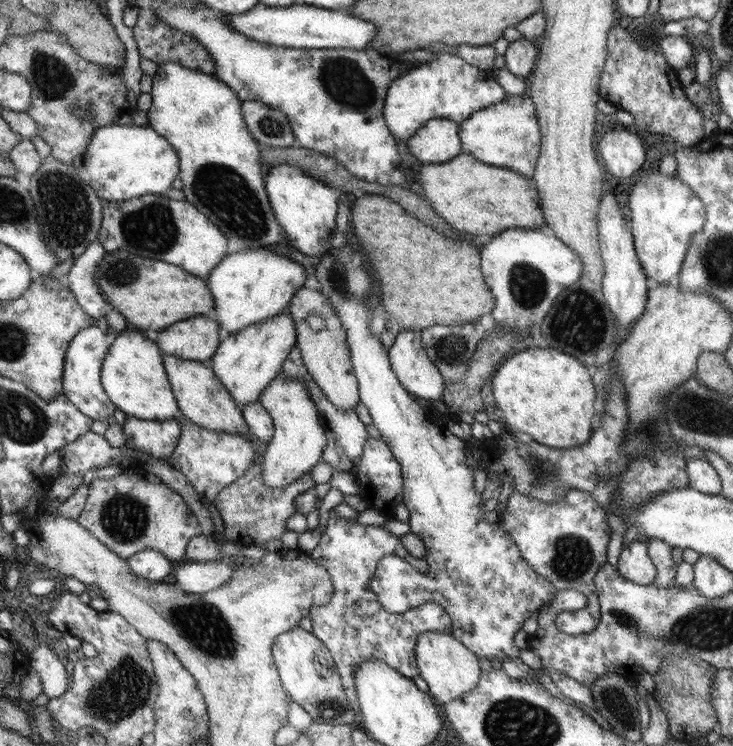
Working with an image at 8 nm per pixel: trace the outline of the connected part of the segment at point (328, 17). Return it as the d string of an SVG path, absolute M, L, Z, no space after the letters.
M263 2L244 14L222 14L246 38L258 43L296 49L354 49L368 46L376 28L370 22L362 22L343 11L328 10L324 7L301 5L295 2L287 7L269 7Z

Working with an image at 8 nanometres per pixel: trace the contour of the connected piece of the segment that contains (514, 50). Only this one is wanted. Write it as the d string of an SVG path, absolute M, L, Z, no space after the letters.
M524 39L516 40L510 43L503 55L505 68L526 80L538 64L538 54L539 44L524 41Z

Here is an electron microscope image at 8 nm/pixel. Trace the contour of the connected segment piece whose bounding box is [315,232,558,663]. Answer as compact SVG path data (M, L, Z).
M350 232L335 235L330 248L320 258L315 269L318 291L327 295L339 318L343 320L343 327L347 329L351 362L358 376L359 400L372 417L372 424L380 431L381 439L388 443L392 454L401 463L404 478L403 504L410 512L407 523L410 525L410 533L423 540L423 560L427 562L430 571L421 573L403 558L389 554L379 561L374 580L370 582L370 590L378 595L379 601L392 614L402 614L426 604L444 609L451 615L454 623L452 633L479 658L494 663L518 658L521 650L516 646L515 634L522 629L525 620L532 618L532 615L553 599L558 590L523 558L522 551L503 527L498 526L496 521L489 522L482 518L482 496L474 490L473 467L467 463L467 443L458 440L449 429L446 432L445 428L442 434L438 424L430 424L424 416L424 410L410 396L410 392L402 388L403 384L398 382L399 377L395 371L390 370L390 354L386 354L386 350L382 348L378 335L371 332L371 317L368 317L366 306L366 296L372 292L374 276L370 274L366 264L360 262L362 252L354 248L358 244L352 244L352 240L353 235Z

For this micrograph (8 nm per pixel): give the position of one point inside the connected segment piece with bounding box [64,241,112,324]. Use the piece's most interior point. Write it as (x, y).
(82, 277)

